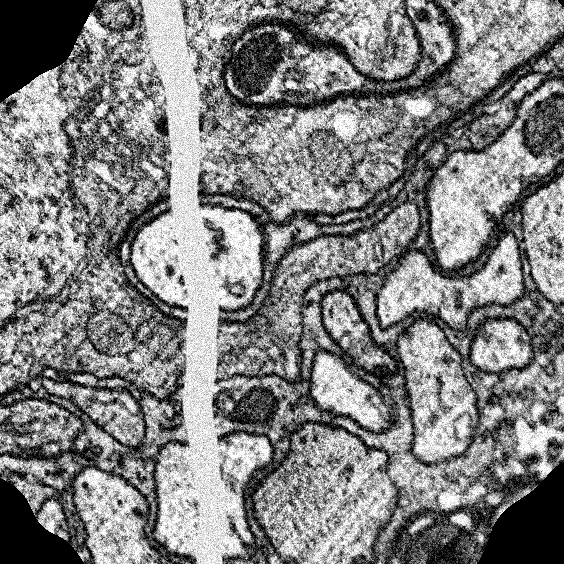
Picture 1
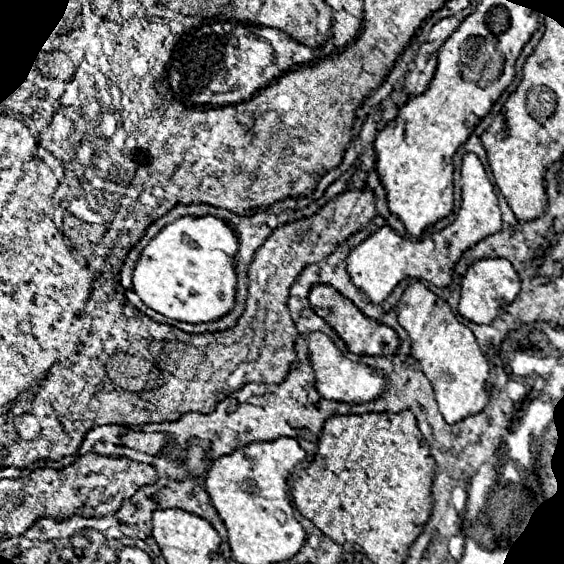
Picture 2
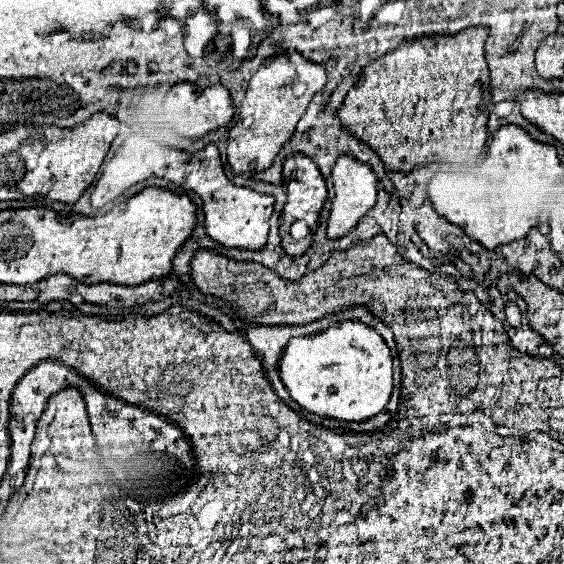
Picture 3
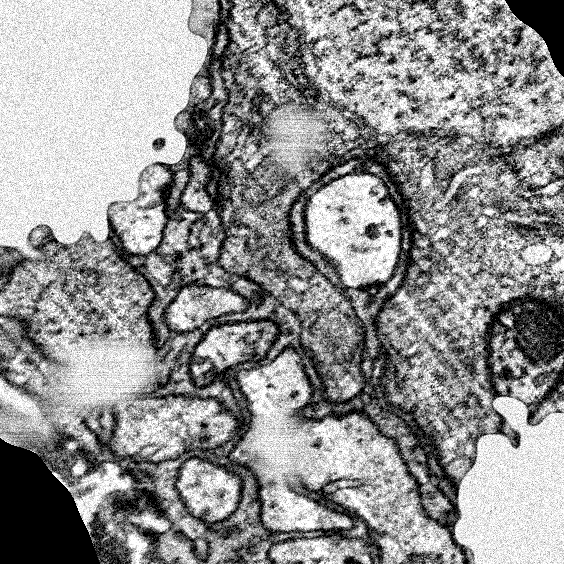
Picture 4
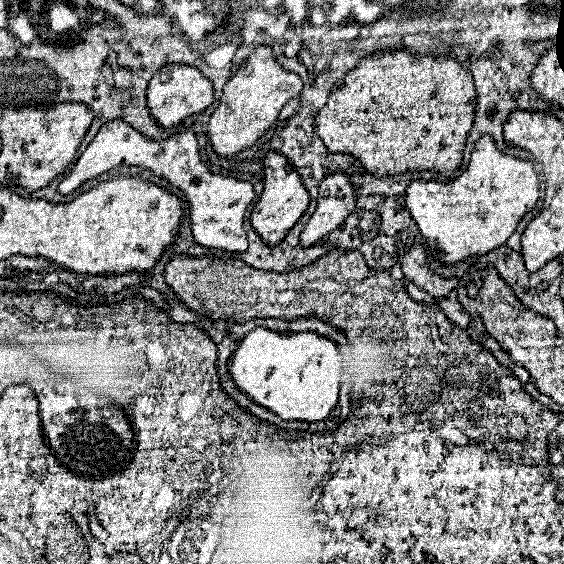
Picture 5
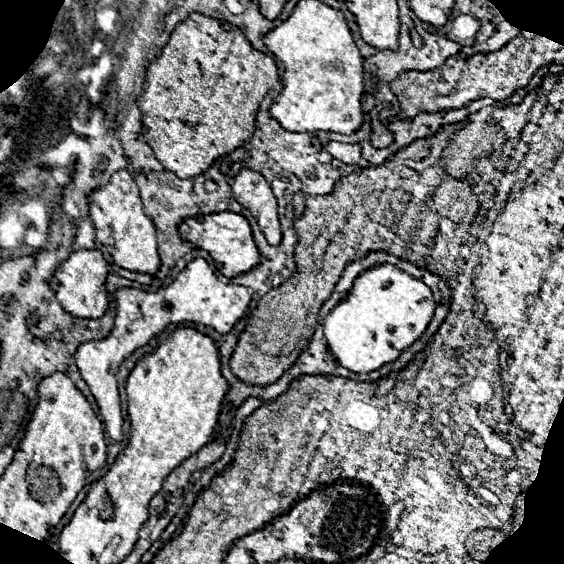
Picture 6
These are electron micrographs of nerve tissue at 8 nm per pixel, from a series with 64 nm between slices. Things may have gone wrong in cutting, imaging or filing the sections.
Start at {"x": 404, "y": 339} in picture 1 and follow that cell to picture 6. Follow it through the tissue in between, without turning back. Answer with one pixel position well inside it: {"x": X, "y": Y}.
{"x": 116, "y": 209}

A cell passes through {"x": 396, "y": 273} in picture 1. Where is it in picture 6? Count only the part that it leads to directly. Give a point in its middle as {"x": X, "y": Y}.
{"x": 197, "y": 296}

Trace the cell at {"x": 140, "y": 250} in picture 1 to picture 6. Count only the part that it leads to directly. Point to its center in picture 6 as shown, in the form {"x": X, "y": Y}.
{"x": 387, "y": 310}

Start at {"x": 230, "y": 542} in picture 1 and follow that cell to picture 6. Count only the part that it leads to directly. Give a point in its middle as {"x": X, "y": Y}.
{"x": 323, "y": 73}

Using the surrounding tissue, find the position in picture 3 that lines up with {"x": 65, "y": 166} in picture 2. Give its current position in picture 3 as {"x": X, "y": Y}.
{"x": 326, "y": 528}

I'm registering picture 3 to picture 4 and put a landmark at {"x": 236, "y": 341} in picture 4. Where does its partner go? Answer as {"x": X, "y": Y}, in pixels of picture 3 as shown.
{"x": 306, "y": 215}

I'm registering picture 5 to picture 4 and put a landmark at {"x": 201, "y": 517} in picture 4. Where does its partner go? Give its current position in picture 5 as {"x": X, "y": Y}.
{"x": 159, "y": 72}

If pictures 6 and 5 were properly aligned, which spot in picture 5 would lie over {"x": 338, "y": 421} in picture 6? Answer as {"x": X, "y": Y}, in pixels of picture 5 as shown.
{"x": 171, "y": 386}

